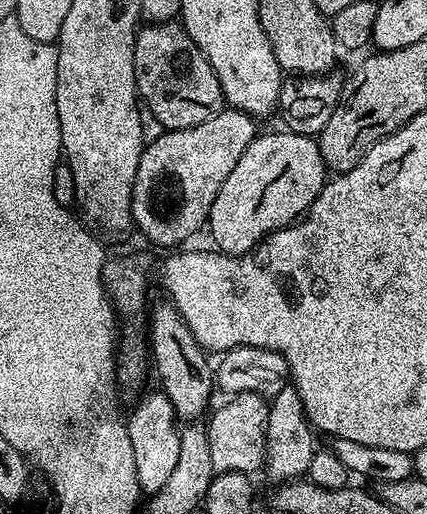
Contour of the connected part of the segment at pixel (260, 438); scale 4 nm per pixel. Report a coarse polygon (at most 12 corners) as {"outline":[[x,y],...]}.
{"outline":[[228,396],[205,421],[216,474],[267,455],[268,398]]}

